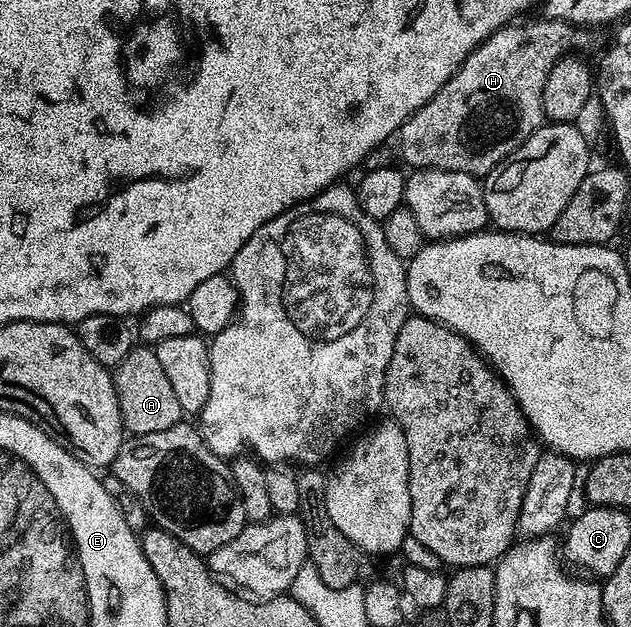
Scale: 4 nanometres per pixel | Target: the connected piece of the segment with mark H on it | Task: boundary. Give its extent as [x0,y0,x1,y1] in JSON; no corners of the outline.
[397,18,591,178]

